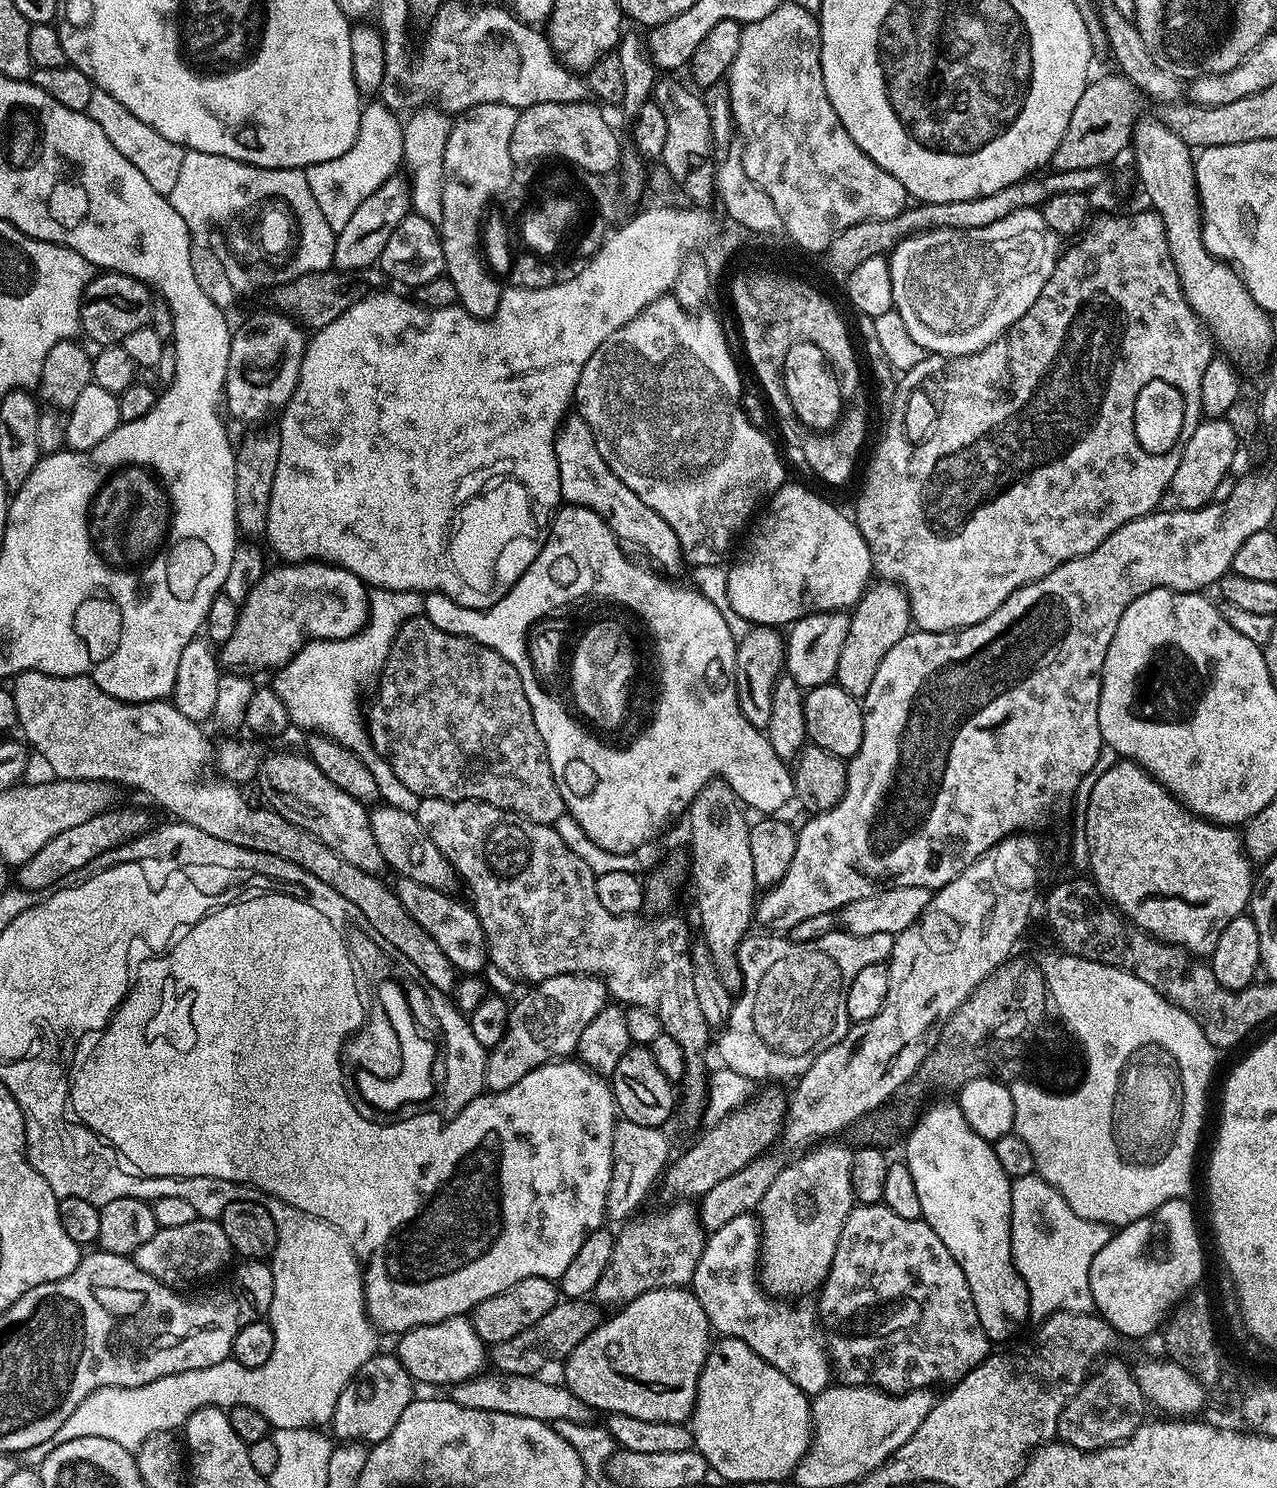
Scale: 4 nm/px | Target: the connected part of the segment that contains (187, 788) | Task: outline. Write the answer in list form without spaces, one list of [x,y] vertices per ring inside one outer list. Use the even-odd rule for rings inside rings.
[[[41,672],[20,673],[19,676],[11,681],[10,691],[14,698],[14,706],[18,706],[18,728],[19,731],[24,731],[25,737],[23,736],[23,739],[31,745],[35,755],[37,752],[37,754],[48,763],[48,768],[52,771],[49,773],[51,773],[55,779],[104,780],[107,784],[115,784],[117,786],[123,786],[123,784],[125,784],[128,788],[137,788],[138,791],[145,792],[154,803],[161,804],[161,806],[172,815],[169,817],[175,818],[177,821],[189,824],[190,826],[198,826],[198,830],[206,830],[206,834],[214,834],[214,838],[222,838],[222,842],[230,842],[234,846],[242,846],[246,850],[258,850],[262,854],[274,854],[286,862],[294,862],[294,866],[298,866],[302,870],[314,874],[314,878],[322,878],[322,882],[326,882],[326,886],[334,886],[334,890],[338,890],[338,894],[342,894],[342,898],[346,898],[353,909],[357,908],[357,910],[364,915],[365,922],[369,924],[367,927],[371,929],[371,931],[375,933],[389,949],[397,948],[397,950],[400,951],[430,983],[432,983],[431,987],[435,989],[435,991],[451,993],[454,987],[456,987],[458,971],[451,964],[450,959],[446,958],[441,947],[438,946],[437,942],[434,942],[434,939],[432,939],[430,934],[428,934],[426,930],[407,913],[402,906],[402,902],[396,897],[396,893],[393,892],[393,889],[389,887],[388,884],[386,886],[380,881],[381,877],[379,875],[358,870],[358,866],[350,866],[350,862],[346,862],[346,858],[334,854],[334,850],[330,850],[330,846],[326,846],[321,840],[314,838],[314,834],[310,834],[306,830],[294,826],[286,818],[282,818],[282,814],[272,811],[271,808],[267,806],[251,808],[251,806],[244,801],[243,794],[240,793],[243,791],[241,791],[237,785],[233,784],[231,780],[223,778],[215,778],[216,780],[196,780],[196,775],[198,775],[207,764],[209,767],[210,761],[214,756],[214,744],[211,744],[211,742],[208,741],[207,734],[200,729],[203,727],[201,727],[197,721],[186,718],[186,714],[182,714],[177,710],[175,704],[168,700],[151,700],[145,704],[128,704],[125,700],[119,700],[110,694],[106,694],[106,690],[99,688],[97,684],[95,684],[93,680],[88,679],[87,676],[51,676],[50,674],[42,674]]]

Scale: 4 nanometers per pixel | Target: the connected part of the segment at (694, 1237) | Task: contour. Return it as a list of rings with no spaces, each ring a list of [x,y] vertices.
[[[691,1203],[673,1204],[676,1205],[669,1212],[652,1212],[649,1216],[637,1215],[621,1227],[625,1227],[621,1232],[615,1233],[614,1254],[610,1254],[610,1262],[602,1278],[598,1278],[594,1293],[597,1305],[620,1306],[650,1290],[691,1285],[694,1266],[698,1266],[698,1258],[702,1258],[706,1233],[700,1225],[700,1213]]]

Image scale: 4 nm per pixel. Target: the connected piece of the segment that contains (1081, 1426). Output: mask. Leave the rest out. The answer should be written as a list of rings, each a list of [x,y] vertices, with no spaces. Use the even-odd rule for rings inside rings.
[[[1108,1358],[1093,1371],[1068,1400],[1067,1406],[1058,1418],[1056,1436],[1063,1443],[1074,1446],[1083,1452],[1096,1452],[1100,1448],[1111,1448],[1134,1434],[1139,1424],[1145,1423],[1146,1401],[1138,1386],[1133,1369],[1127,1368],[1120,1360]],[[1105,1363],[1105,1364],[1104,1364]],[[1104,1364],[1104,1365],[1103,1365]]]

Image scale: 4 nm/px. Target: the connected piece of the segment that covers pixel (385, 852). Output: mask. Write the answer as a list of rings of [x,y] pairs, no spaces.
[[[381,803],[369,811],[370,830],[374,830],[374,842],[382,854],[385,865],[393,868],[397,877],[413,879],[424,886],[433,887],[436,891],[451,893],[455,884],[458,884],[456,871],[445,858],[438,846],[430,842],[430,838],[422,830],[416,820],[415,812],[398,810],[394,806]]]

